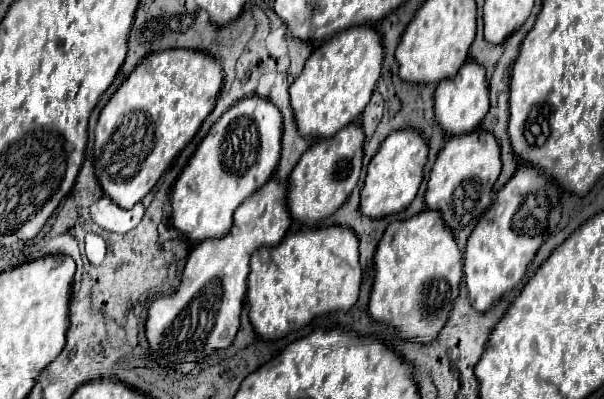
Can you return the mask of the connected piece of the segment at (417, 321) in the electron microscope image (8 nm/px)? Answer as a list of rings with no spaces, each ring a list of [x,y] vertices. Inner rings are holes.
[[[433,210],[409,220],[391,222],[375,252],[375,284],[369,298],[369,316],[389,324],[403,340],[429,344],[445,326],[463,276],[463,254],[453,232]]]

